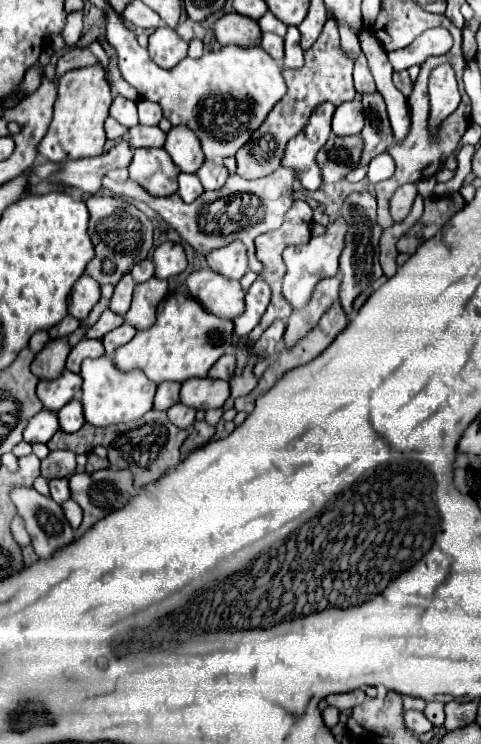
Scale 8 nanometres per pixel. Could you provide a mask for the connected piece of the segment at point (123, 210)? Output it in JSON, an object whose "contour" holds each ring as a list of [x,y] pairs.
{"contour":[[[90,196],[86,200],[90,212],[90,238],[96,248],[94,260],[86,266],[86,274],[98,284],[116,284],[134,264],[144,260],[152,248],[152,222],[136,206],[122,198],[112,196]]]}

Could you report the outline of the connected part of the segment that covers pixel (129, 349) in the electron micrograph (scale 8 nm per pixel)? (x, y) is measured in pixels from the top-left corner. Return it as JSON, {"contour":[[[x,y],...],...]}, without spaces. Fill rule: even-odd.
{"contour":[[[172,292],[160,304],[154,326],[138,332],[128,344],[124,344],[124,348],[118,348],[114,364],[120,370],[140,368],[156,384],[166,380],[186,382],[190,378],[206,378],[212,364],[224,356],[232,344],[232,330],[232,322],[212,316],[192,296],[178,296]]]}

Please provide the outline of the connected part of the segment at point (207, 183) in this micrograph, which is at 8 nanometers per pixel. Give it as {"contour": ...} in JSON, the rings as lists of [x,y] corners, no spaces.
{"contour":[[[210,160],[204,162],[204,166],[196,172],[196,176],[200,178],[204,190],[218,190],[224,186],[226,178],[228,178],[228,170],[220,164],[214,164]]]}

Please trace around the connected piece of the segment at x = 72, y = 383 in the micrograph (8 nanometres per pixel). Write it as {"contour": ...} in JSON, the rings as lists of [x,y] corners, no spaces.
{"contour":[[[64,370],[62,376],[58,376],[56,380],[38,382],[38,398],[42,400],[46,410],[58,412],[72,398],[80,396],[80,388],[82,388],[82,378],[78,374]]]}

